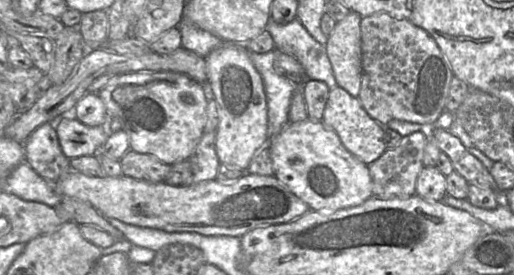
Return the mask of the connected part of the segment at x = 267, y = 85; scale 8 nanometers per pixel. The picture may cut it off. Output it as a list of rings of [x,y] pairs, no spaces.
[[[274,50],[261,54],[249,51],[249,56],[263,80],[268,113],[267,133],[270,139],[289,122],[290,102],[298,85],[277,72],[274,67]]]

